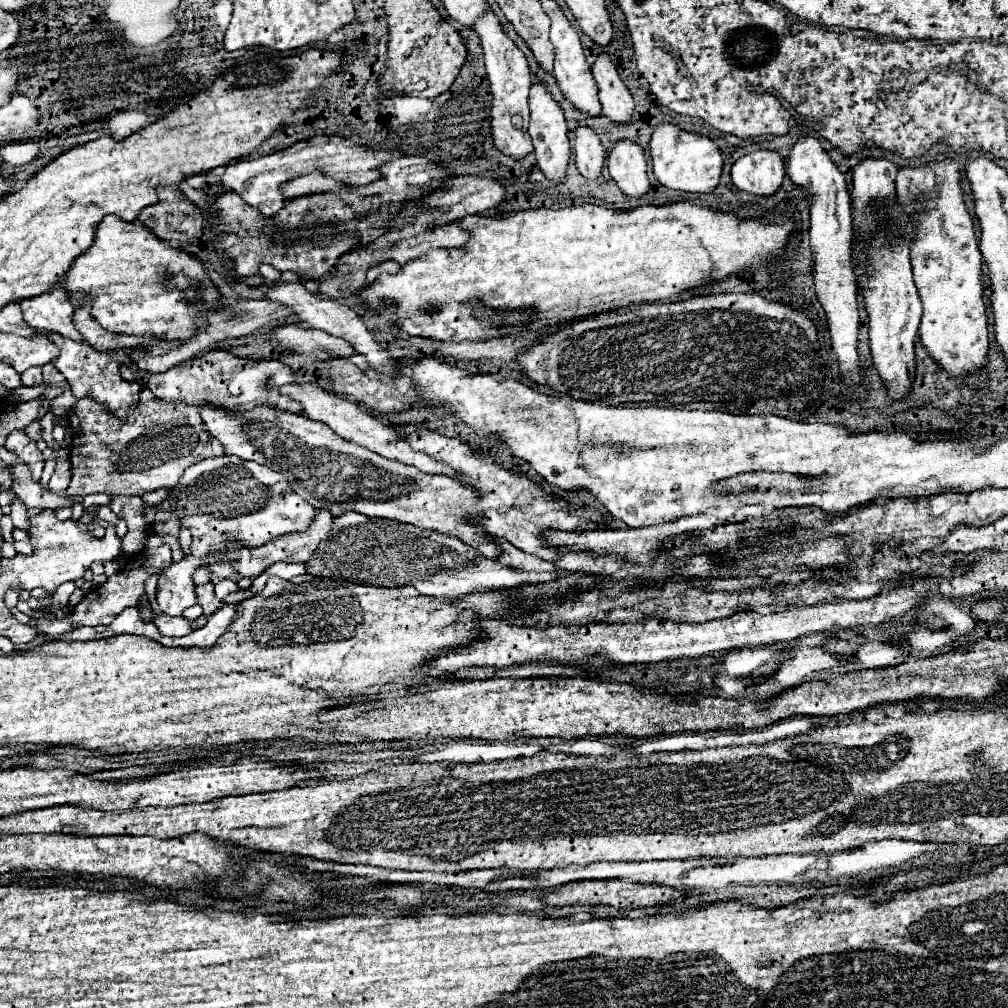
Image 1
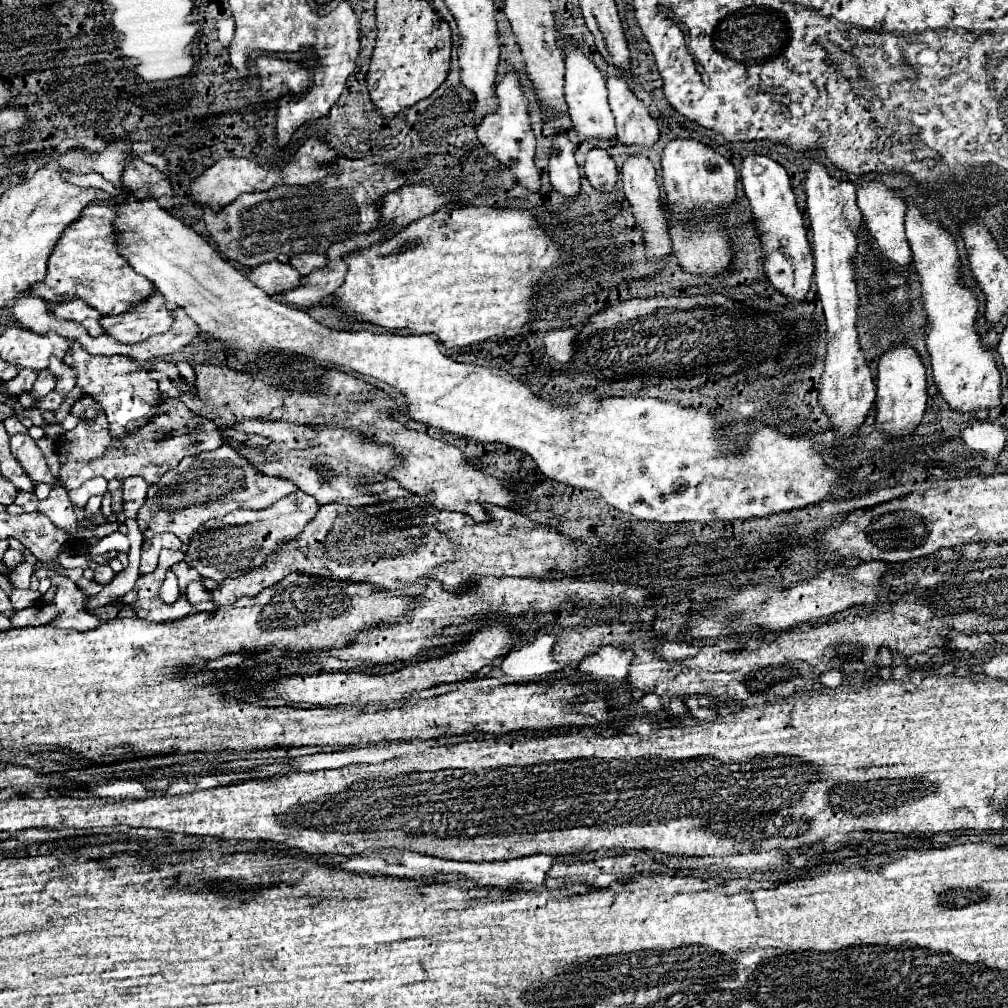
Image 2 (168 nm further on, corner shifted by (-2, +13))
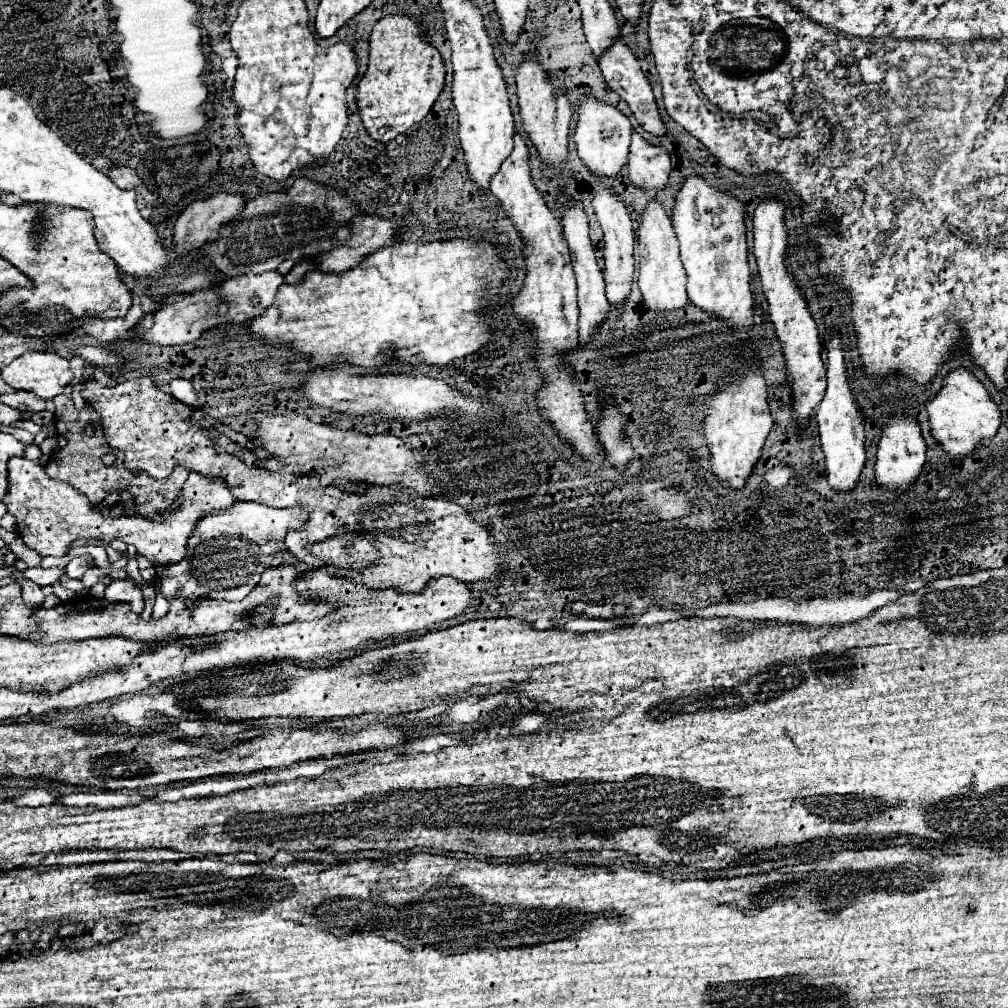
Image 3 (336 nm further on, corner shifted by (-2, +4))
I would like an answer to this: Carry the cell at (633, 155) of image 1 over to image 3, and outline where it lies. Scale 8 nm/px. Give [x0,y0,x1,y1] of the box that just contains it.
[636,199,688,311]

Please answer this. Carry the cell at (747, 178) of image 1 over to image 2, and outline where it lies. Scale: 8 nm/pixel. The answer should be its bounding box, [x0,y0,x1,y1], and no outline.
[740,154,814,302]

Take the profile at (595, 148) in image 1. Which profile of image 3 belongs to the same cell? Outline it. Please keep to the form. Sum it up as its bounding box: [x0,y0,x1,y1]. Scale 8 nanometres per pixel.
[592,189,634,305]

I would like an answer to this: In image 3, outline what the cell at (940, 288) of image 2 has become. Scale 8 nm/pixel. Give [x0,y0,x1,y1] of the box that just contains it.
[926,367,1000,457]

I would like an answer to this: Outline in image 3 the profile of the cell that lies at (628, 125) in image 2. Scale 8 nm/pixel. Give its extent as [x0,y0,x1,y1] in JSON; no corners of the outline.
[628,129,672,189]

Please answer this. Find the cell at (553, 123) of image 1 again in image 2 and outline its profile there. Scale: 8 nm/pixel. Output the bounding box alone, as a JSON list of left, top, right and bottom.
[548,132,580,198]

